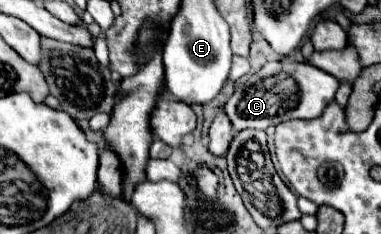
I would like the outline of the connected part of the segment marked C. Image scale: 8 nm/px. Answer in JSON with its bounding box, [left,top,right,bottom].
[225,63,339,129]

